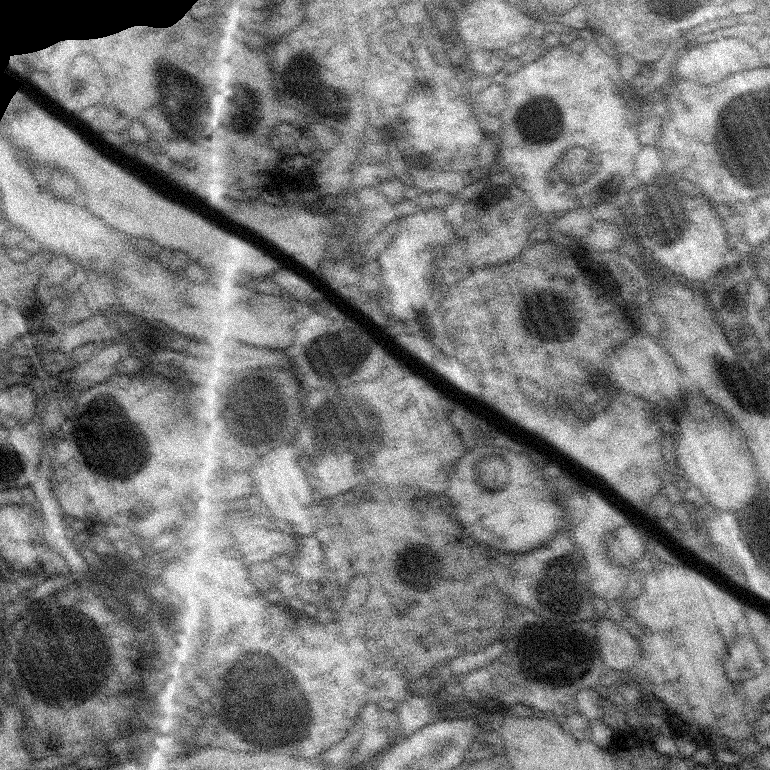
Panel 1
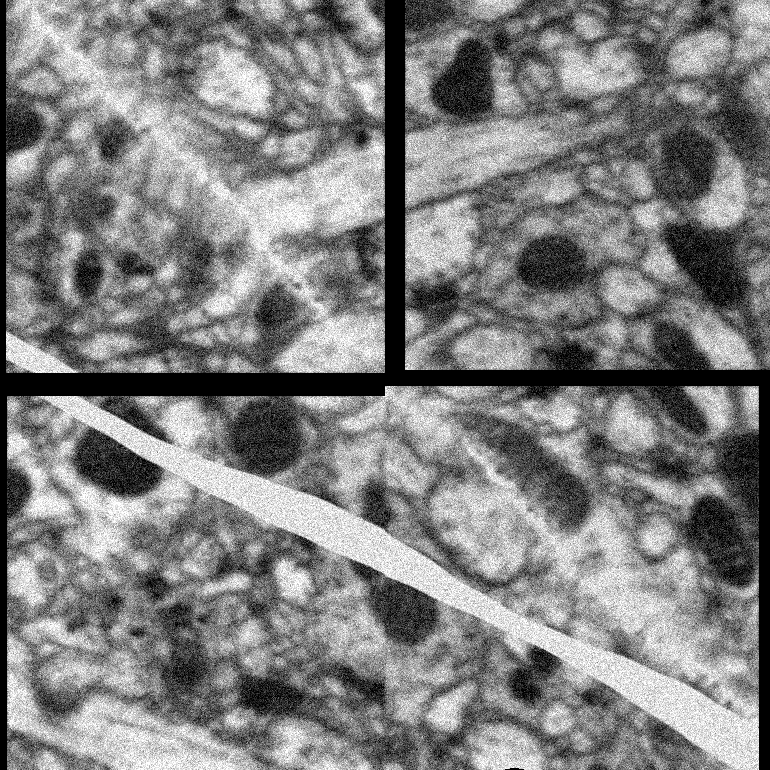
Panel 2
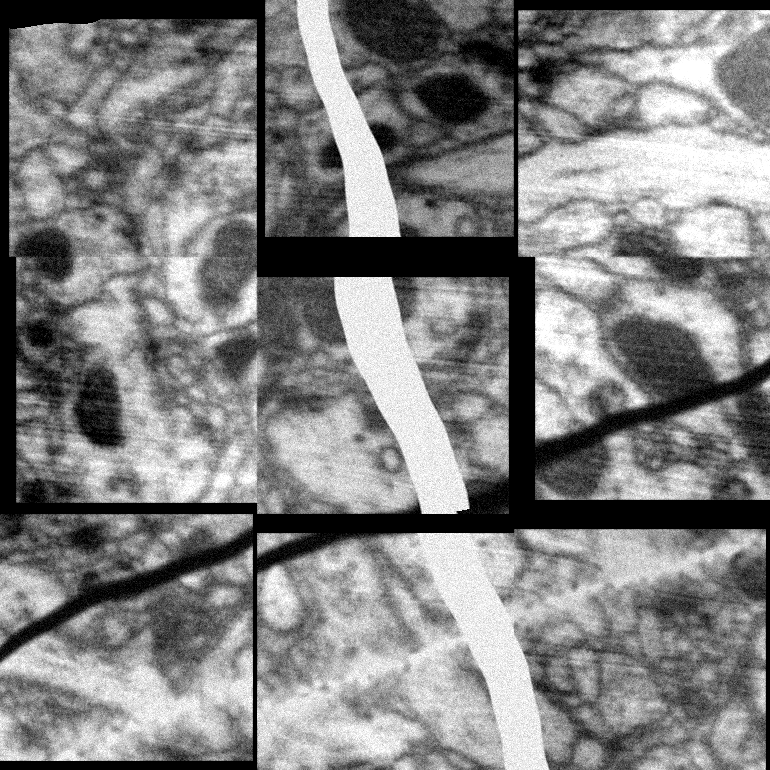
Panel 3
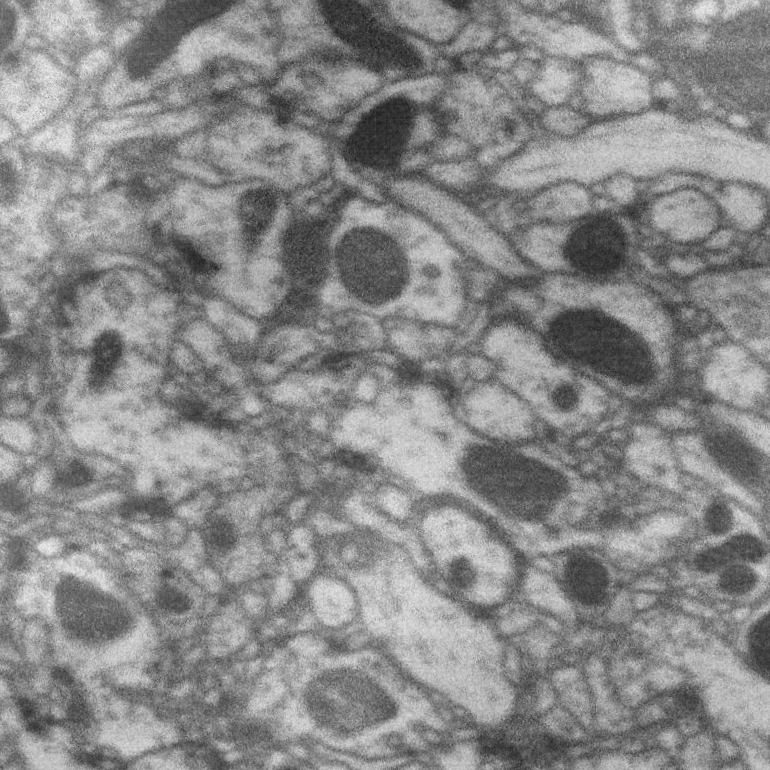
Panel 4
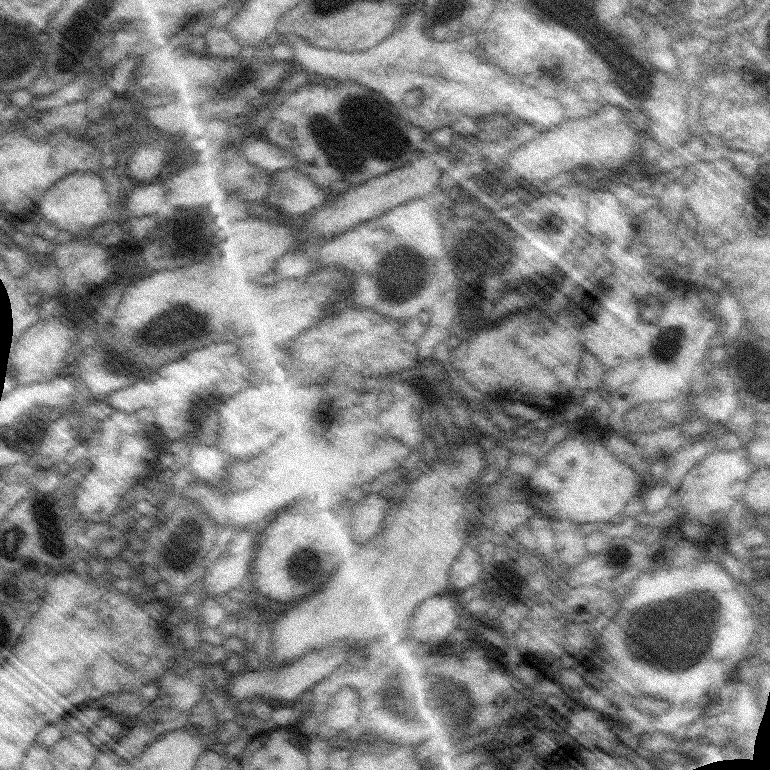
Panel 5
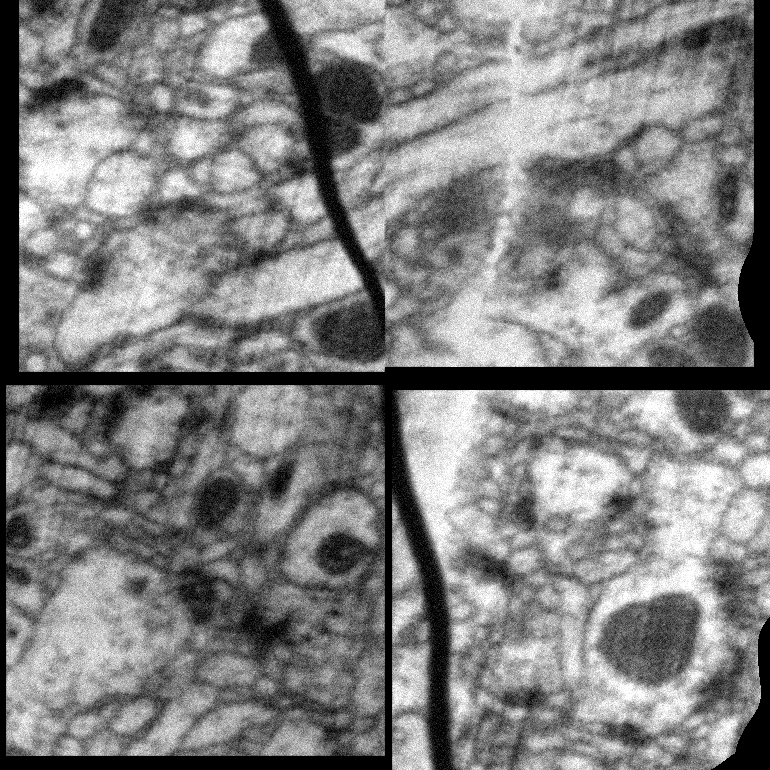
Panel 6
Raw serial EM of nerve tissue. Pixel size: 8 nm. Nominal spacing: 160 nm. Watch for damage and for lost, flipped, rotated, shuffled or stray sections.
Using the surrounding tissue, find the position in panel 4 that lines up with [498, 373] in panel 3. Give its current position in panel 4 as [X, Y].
[480, 342]

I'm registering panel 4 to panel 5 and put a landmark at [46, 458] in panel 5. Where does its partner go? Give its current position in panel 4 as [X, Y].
[719, 468]

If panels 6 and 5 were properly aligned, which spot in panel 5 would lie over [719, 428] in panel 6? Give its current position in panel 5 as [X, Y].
[733, 423]

